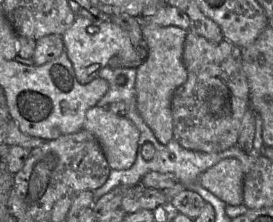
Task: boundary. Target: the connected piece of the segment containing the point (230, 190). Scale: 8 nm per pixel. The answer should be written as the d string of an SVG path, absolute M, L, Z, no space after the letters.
M229 157L203 172L198 178L198 184L227 205L241 205L244 175L241 162Z

